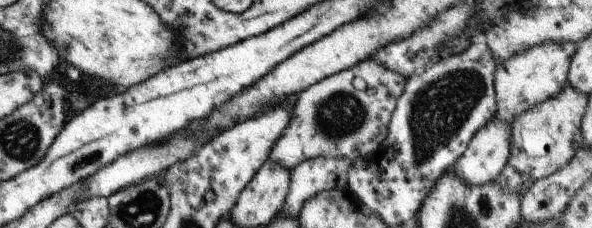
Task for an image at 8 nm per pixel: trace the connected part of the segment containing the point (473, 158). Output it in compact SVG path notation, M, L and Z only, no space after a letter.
M490 120L469 142L467 150L453 164L453 172L467 184L481 186L494 182L511 158L512 124Z

